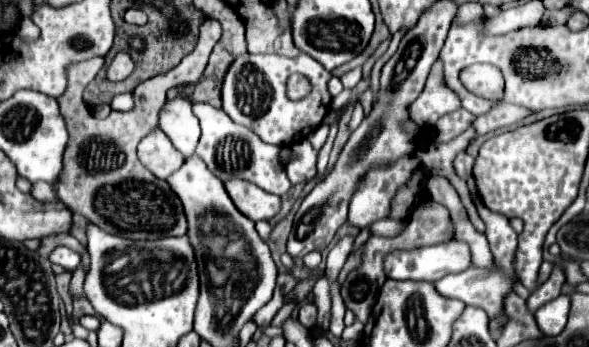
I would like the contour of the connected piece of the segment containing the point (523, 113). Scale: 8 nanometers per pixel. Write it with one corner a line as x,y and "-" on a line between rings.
501,102
489,114
477,116
477,120
473,122
473,128
481,136
481,134
487,134
487,132
495,132
499,128
507,128
507,126
527,118
529,114
533,114
533,112
525,110
525,106
515,106
515,104

